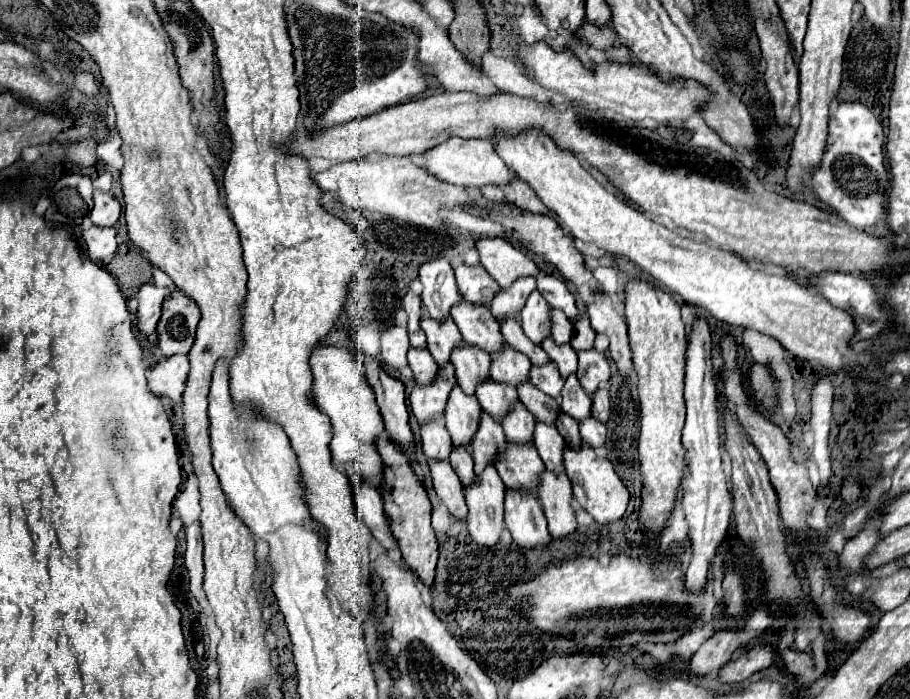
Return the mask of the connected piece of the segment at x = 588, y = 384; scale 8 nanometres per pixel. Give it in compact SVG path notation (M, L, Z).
M590 350L584 354L578 354L578 372L576 372L584 392L588 396L594 396L598 388L608 386L610 382L610 366L604 354Z

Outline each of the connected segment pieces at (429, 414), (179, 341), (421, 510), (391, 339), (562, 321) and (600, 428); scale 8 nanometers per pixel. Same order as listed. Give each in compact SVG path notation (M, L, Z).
M454 366L440 368L440 374L432 386L418 386L410 394L410 408L420 424L428 424L444 418L444 408L452 388L456 386Z
M174 290L172 298L166 298L164 302L162 318L158 322L158 348L162 356L188 354L194 344L198 322L198 306L180 290Z
M380 434L376 446L386 464L382 498L384 498L384 506L388 510L388 518L392 522L392 534L396 534L404 562L410 566L412 572L418 574L418 578L424 582L426 588L432 588L436 562L438 562L438 542L436 542L434 530L430 526L428 494L426 494L422 482L418 480L418 476L414 474L406 454L402 454L402 450L396 450L396 446L392 446L392 442L388 442L386 434Z
M392 326L388 328L382 338L382 348L380 348L380 354L382 354L382 362L390 368L390 370L396 370L400 366L408 366L408 360L406 360L406 354L410 350L410 342L408 342L408 332L406 328L402 326Z
M552 310L552 338L558 344L568 344L572 338L572 322L566 320L566 314Z
M588 418L588 420L580 422L580 436L582 436L582 440L584 440L588 446L592 446L592 448L604 446L604 444L606 444L606 438L608 438L606 426L600 424L600 422L596 422L594 418Z

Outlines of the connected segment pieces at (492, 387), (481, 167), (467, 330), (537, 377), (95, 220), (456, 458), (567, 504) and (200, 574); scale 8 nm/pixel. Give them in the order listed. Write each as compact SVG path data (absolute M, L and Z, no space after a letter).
M488 382L488 386L480 386L476 390L476 398L486 414L492 414L492 418L502 424L502 420L516 408L518 392L512 390L512 386L500 386L496 382Z
M450 138L444 144L432 148L426 152L426 164L428 172L432 172L436 178L456 184L456 186L466 186L466 188L482 188L486 184L494 186L506 186L516 178L516 174L504 166L502 158L496 154L496 146L492 140L478 140L478 138Z
M462 300L452 308L450 316L456 322L466 344L476 346L488 354L500 354L504 350L506 342L500 334L500 324L496 322L496 318L492 318L486 306L476 306Z
M548 364L548 366L532 366L530 382L538 390L542 390L544 394L548 394L552 398L558 398L560 392L562 392L562 386L564 386L564 378L558 374L558 370L556 370L554 364Z
M94 190L94 208L92 208L92 214L90 214L92 224L96 224L96 226L114 226L120 218L120 212L122 212L122 208L120 208L116 198L112 198L106 192Z
M454 448L454 454L450 458L450 466L454 468L454 472L458 474L458 478L464 486L472 486L472 482L476 480L476 474L474 474L474 460L472 460L470 452Z
M544 472L544 482L540 482L538 496L544 504L544 514L548 520L548 532L552 538L566 538L576 532L576 512L572 508L572 486L566 474Z
M200 524L186 526L186 538L188 538L188 548L184 554L184 564L190 572L190 592L194 598L206 608L206 594L202 590L204 584L204 544L202 544L202 534L200 534Z

